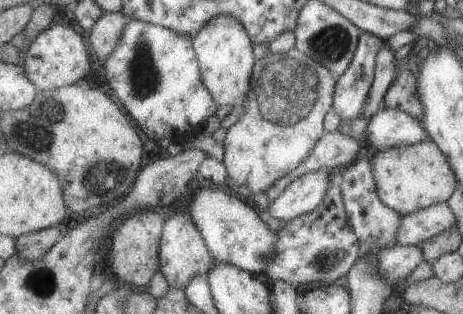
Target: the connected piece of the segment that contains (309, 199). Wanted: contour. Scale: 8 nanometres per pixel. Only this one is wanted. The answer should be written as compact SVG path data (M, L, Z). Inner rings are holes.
M315 170L293 178L274 200L269 201L268 212L264 215L285 221L309 213L321 203L330 182L328 177L329 171Z

